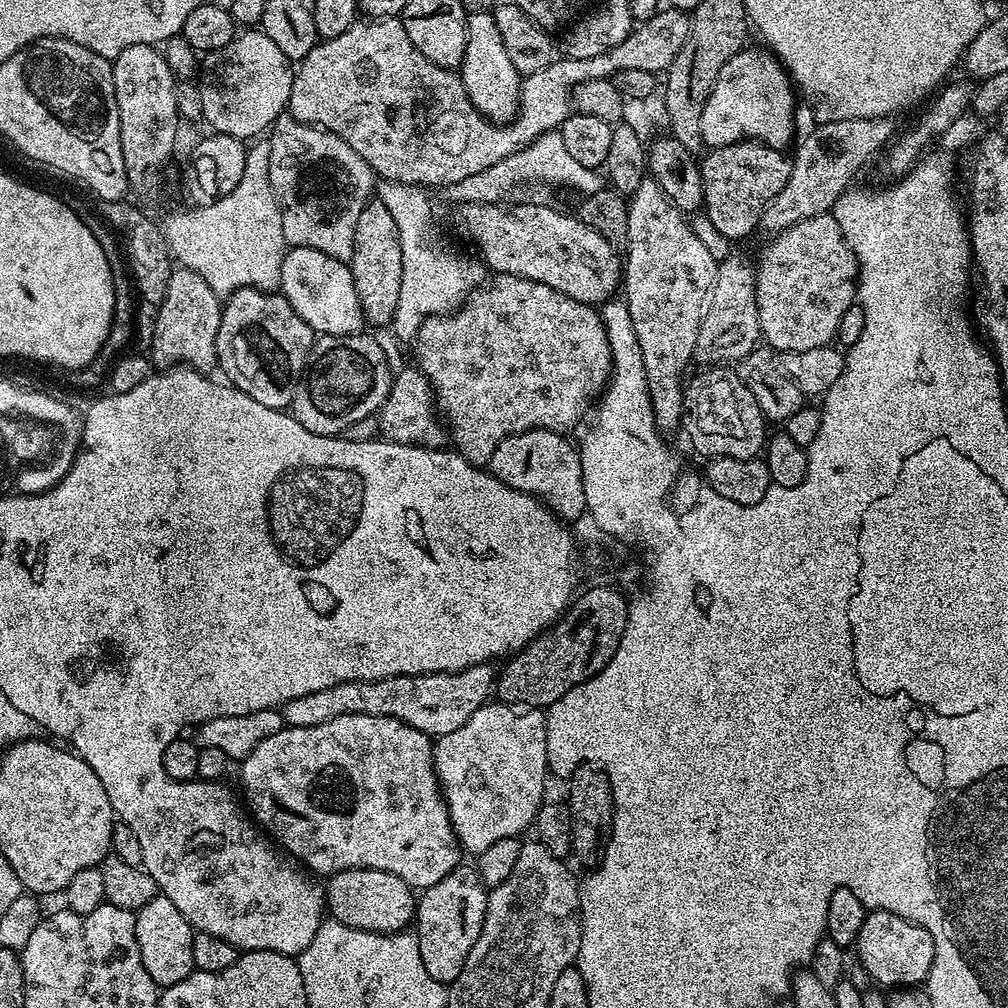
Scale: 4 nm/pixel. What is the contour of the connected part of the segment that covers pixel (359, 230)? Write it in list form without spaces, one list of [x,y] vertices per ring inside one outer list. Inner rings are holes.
[[[378,199],[369,200],[362,214],[358,214],[350,267],[354,290],[358,290],[358,302],[364,311],[365,321],[372,324],[373,329],[389,327],[398,306],[398,294],[402,291],[402,242],[398,242],[398,225],[394,217]]]

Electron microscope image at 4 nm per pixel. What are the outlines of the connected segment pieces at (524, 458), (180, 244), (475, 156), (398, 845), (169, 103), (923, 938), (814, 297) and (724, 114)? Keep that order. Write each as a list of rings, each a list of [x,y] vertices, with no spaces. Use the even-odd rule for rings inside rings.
[[[531,428],[529,432],[518,432],[508,436],[490,454],[486,468],[491,475],[497,476],[506,486],[525,492],[541,500],[554,515],[564,522],[573,522],[586,512],[586,494],[582,486],[582,462],[575,443],[568,441],[567,435],[551,432],[545,428]]]
[[[257,139],[247,149],[246,168],[242,170],[242,178],[239,179],[238,186],[234,186],[234,190],[226,194],[226,198],[218,198],[213,204],[192,206],[189,209],[189,212],[174,213],[162,224],[168,254],[179,267],[194,270],[206,280],[206,286],[210,286],[210,290],[217,294],[231,294],[240,288],[256,288],[260,292],[279,289],[286,245],[282,234],[282,214],[279,208],[270,206],[267,139]]]
[[[665,7],[656,12],[654,18],[639,21],[632,33],[622,38],[614,50],[606,50],[606,54],[577,60],[553,59],[546,70],[538,70],[521,79],[520,110],[516,119],[510,124],[494,124],[472,105],[466,94],[466,86],[453,69],[434,66],[434,62],[430,62],[426,54],[414,46],[414,42],[410,42],[399,18],[364,18],[352,24],[346,34],[320,40],[312,47],[310,54],[306,54],[295,65],[287,111],[298,122],[325,128],[342,138],[342,142],[346,142],[354,154],[358,154],[372,167],[380,180],[418,184],[425,190],[443,190],[462,182],[462,178],[470,178],[470,174],[478,174],[494,166],[494,162],[502,162],[502,158],[510,158],[510,154],[530,146],[530,142],[542,134],[557,131],[561,122],[573,111],[572,89],[582,82],[607,80],[622,70],[667,73],[670,62],[674,62],[678,50],[682,50],[682,42],[686,42],[689,19],[689,13]]]
[[[342,714],[338,718],[330,718],[318,726],[309,728],[286,726],[282,730],[278,730],[278,734],[270,734],[270,738],[262,738],[262,742],[258,742],[258,746],[254,750],[250,750],[248,757],[239,761],[238,783],[244,787],[244,796],[248,799],[249,806],[252,807],[253,814],[251,813],[251,815],[254,817],[255,823],[289,857],[295,858],[305,869],[313,868],[317,872],[317,874],[315,873],[317,877],[327,878],[336,872],[351,868],[386,870],[390,874],[402,878],[402,882],[406,882],[414,890],[423,890],[434,886],[434,882],[442,882],[442,878],[446,878],[446,874],[450,874],[458,867],[461,863],[460,856],[462,857],[460,842],[456,839],[456,831],[452,828],[448,817],[448,807],[444,805],[442,799],[440,783],[436,781],[436,767],[432,761],[433,747],[433,737],[422,734],[422,730],[414,730],[414,726],[406,726],[406,722],[401,720],[374,714]]]
[[[151,44],[126,46],[111,65],[128,186],[133,193],[148,196],[159,190],[160,171],[176,148],[178,115],[174,90],[177,79],[172,78],[172,68],[164,61],[163,54]]]
[[[872,910],[865,915],[862,928],[858,930],[855,952],[869,978],[880,984],[889,984],[889,989],[920,986],[927,981],[934,962],[934,938],[930,938],[922,926],[906,918],[898,918],[898,914]]]
[[[830,214],[806,218],[775,233],[769,240],[772,241],[761,250],[760,257],[754,260],[756,305],[763,343],[777,353],[829,347],[836,339],[842,314],[856,300],[858,279],[856,259],[842,238],[842,230],[838,230],[838,222]]]
[[[745,46],[730,58],[730,62],[726,62],[726,66],[722,66],[710,98],[706,98],[706,106],[702,106],[700,143],[705,149],[736,144],[742,139],[781,150],[793,143],[797,96],[793,81],[771,51],[761,48]]]

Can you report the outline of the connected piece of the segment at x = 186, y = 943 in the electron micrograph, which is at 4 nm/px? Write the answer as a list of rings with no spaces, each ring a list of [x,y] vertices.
[[[157,894],[135,914],[138,954],[142,954],[142,966],[146,966],[146,974],[150,974],[150,978],[160,990],[182,982],[182,978],[194,971],[194,929],[191,922],[181,914],[178,906],[174,906],[174,902],[170,902],[170,898],[163,894]]]

